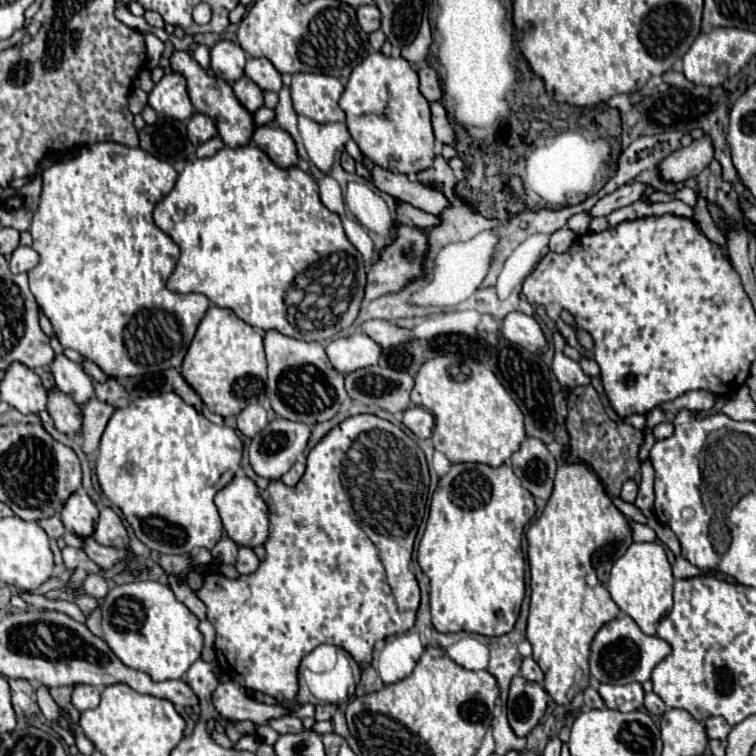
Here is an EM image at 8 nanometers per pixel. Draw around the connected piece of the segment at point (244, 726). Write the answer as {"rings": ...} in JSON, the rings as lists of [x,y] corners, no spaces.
{"rings":[[[229,722],[225,726],[225,734],[229,736],[231,742],[237,742],[239,738],[243,738],[247,734],[257,734],[257,732],[255,732],[255,724],[253,722]]]}

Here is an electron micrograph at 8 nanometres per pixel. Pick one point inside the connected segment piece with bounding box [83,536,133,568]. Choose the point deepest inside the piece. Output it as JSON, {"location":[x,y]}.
{"location":[105,557]}

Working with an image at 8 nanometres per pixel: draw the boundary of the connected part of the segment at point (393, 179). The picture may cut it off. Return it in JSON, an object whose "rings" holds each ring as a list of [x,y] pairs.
{"rings":[[[373,166],[371,170],[371,182],[381,190],[397,200],[403,200],[415,208],[421,208],[429,214],[439,214],[445,206],[447,200],[443,194],[439,194],[433,188],[427,188],[415,180],[409,180],[405,174],[393,174],[389,170],[383,170],[379,166]]]}

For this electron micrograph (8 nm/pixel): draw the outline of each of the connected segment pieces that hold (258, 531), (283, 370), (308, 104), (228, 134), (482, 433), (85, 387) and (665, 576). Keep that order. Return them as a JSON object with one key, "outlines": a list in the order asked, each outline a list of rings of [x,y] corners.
{"outlines":[[[[237,474],[225,488],[221,488],[215,494],[215,506],[221,514],[223,526],[227,530],[227,534],[231,536],[231,540],[235,540],[237,544],[243,546],[263,546],[267,536],[269,536],[269,512],[267,512],[267,504],[261,498],[261,492],[257,488],[257,484],[249,478],[249,476],[241,476]]],[[[267,330],[263,336],[267,354],[267,396],[271,408],[285,420],[313,426],[337,414],[341,402],[347,398],[343,374],[327,360],[325,348],[319,342],[303,342],[283,336],[279,330]]],[[[297,72],[291,82],[291,100],[297,114],[303,114],[319,124],[345,122],[345,112],[339,108],[343,84],[325,74]]],[[[173,52],[171,54],[171,70],[181,74],[185,80],[187,80],[187,92],[189,92],[189,98],[191,98],[191,104],[197,112],[201,114],[207,114],[209,118],[213,118],[215,126],[217,126],[217,132],[219,132],[219,138],[231,146],[231,148],[237,148],[237,146],[243,146],[251,140],[251,132],[255,130],[255,122],[253,122],[253,116],[239,104],[239,100],[235,100],[235,94],[233,94],[233,88],[221,80],[221,78],[213,78],[209,76],[197,62],[191,54],[187,52]]],[[[437,356],[427,360],[415,378],[411,402],[433,414],[435,450],[443,452],[453,464],[481,462],[493,468],[501,466],[527,438],[523,428],[523,412],[501,386],[497,376],[475,360],[465,360],[459,356]]],[[[57,354],[51,364],[51,372],[53,372],[57,388],[69,394],[79,406],[83,406],[89,398],[93,398],[93,380],[83,370],[81,364],[71,362],[63,354]]],[[[637,542],[613,564],[607,590],[619,610],[631,616],[643,634],[655,634],[659,620],[673,604],[673,574],[667,554],[659,542]]]]}

